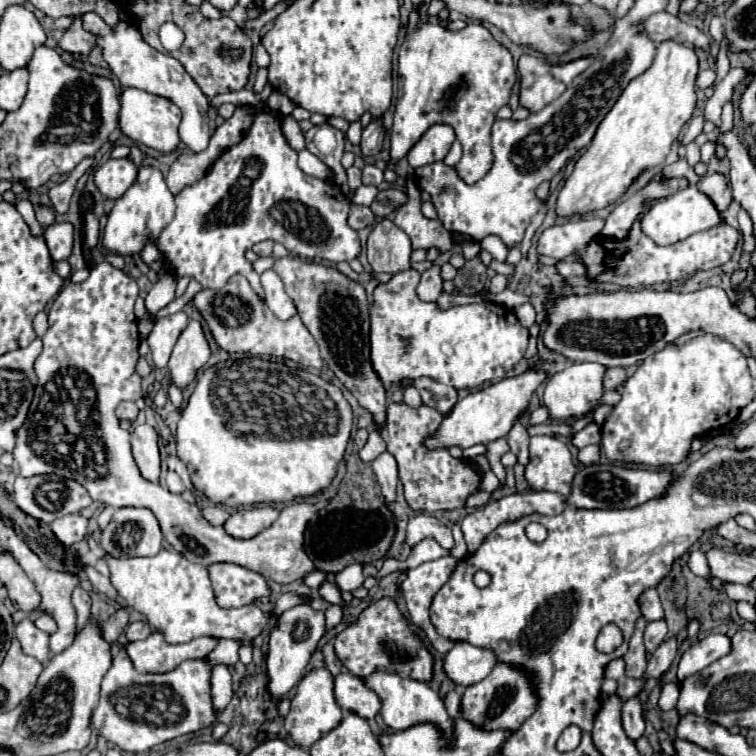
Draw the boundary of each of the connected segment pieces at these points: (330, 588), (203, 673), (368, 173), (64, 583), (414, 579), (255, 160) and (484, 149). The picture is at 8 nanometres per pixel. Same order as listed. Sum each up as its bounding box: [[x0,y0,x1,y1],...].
[[319,579,345,605],[91,639,239,753],[363,165,383,185],[1,535,79,653],[401,555,461,653],[157,109,361,299],[389,11,515,185]]

